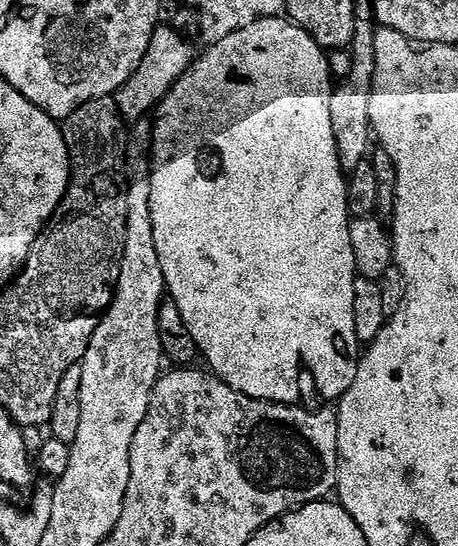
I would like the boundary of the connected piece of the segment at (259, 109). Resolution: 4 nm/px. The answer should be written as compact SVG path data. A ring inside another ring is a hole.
M284 16L274 18L260 18L257 22L246 24L238 32L226 36L222 40L211 43L204 55L193 61L191 68L170 88L170 92L156 107L154 121L152 122L152 179L150 180L150 220L154 224L154 248L158 248L158 264L162 264L162 276L166 287L167 297L178 304L178 312L182 312L182 320L186 320L186 328L190 328L190 336L194 336L197 351L208 361L207 369L216 377L223 380L230 388L242 392L251 398L263 402L287 402L296 404L300 399L300 369L305 366L312 373L316 381L316 390L324 398L339 400L343 398L350 384L354 384L354 376L358 376L360 359L362 357L362 344L358 340L358 332L354 328L354 284L357 280L356 261L354 260L354 244L350 244L350 228L352 215L348 213L348 178L345 171L340 168L338 148L334 140L334 124L330 124L330 96L334 89L334 77L328 67L328 54L319 46L311 35L302 27Z

